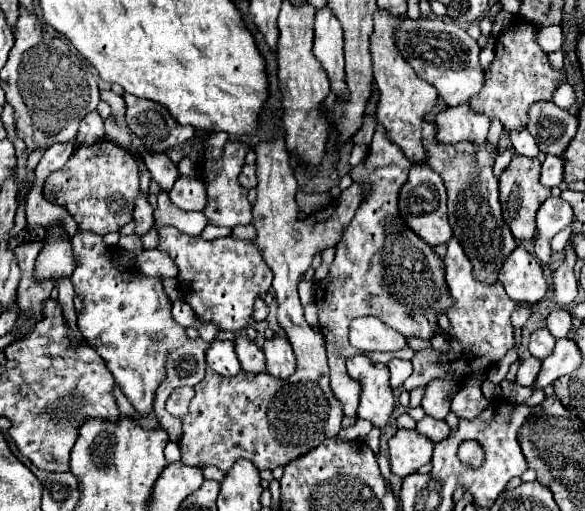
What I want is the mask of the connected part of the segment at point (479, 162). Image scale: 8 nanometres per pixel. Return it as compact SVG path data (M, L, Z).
M429 121L423 123L423 147L427 149L427 157L429 157L427 165L433 171L437 171L445 181L449 195L449 223L453 229L453 237L461 243L463 251L473 263L475 279L485 285L495 283L503 261L517 245L511 231L507 229L507 223L501 217L501 205L497 193L499 181L493 175L497 149L489 141L483 145L475 145L471 141L443 145L435 139L435 127Z

